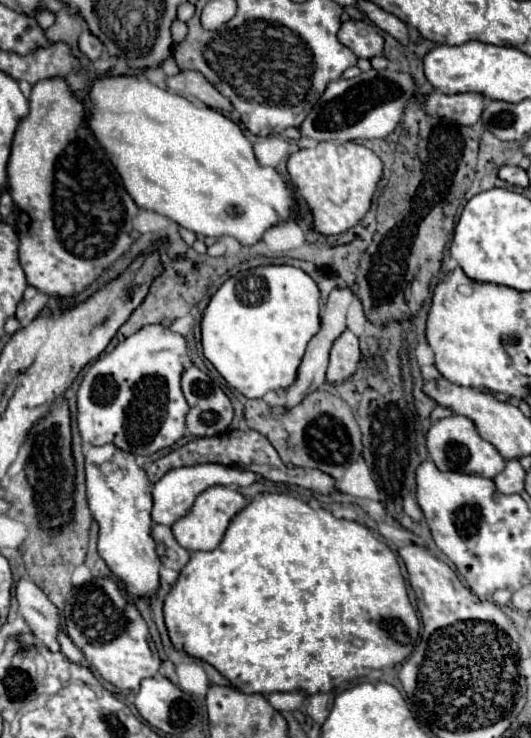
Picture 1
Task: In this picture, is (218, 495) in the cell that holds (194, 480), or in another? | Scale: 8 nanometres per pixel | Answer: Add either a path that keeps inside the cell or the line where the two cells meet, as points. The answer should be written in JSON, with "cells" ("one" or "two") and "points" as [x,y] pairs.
{"cells":"two","points":[[171,527],[179,518],[184,518],[189,514],[197,496],[207,490],[207,488],[218,485],[237,488]]}

